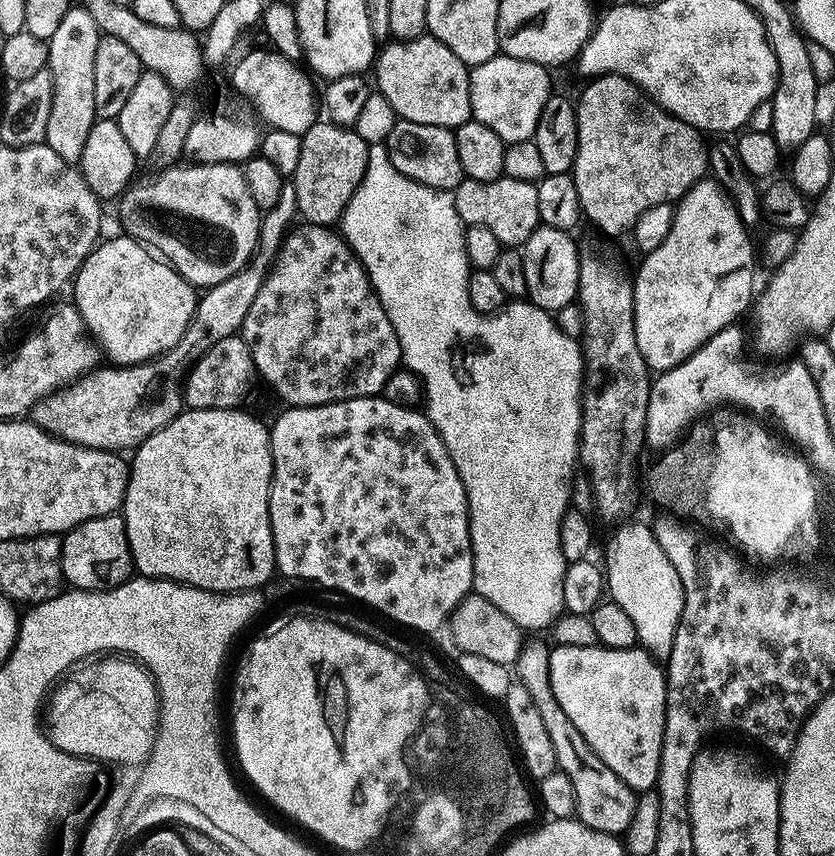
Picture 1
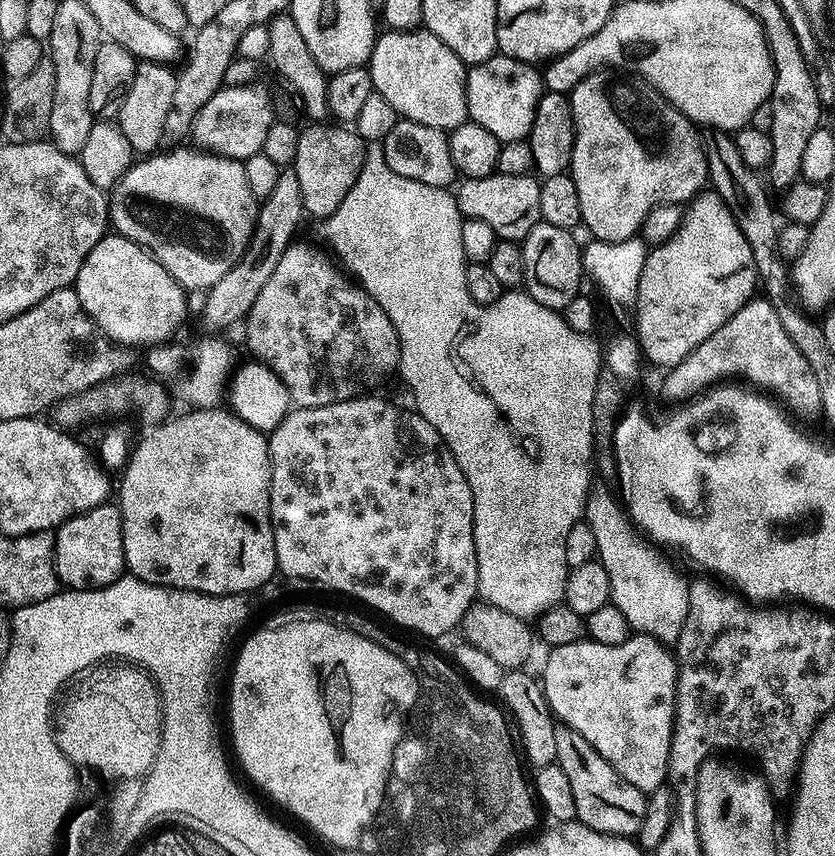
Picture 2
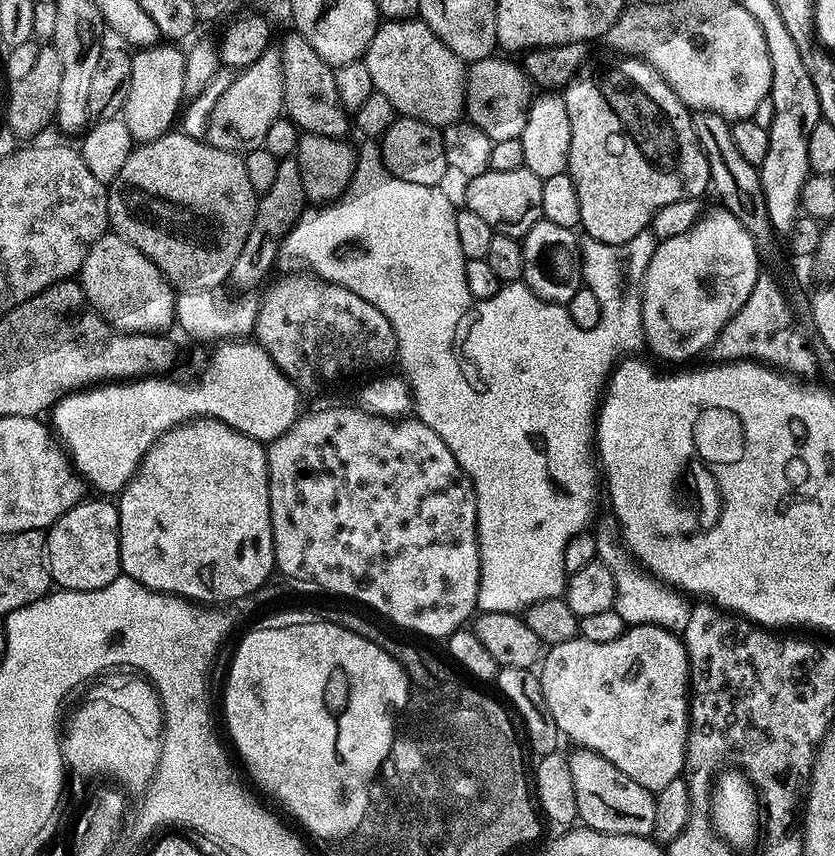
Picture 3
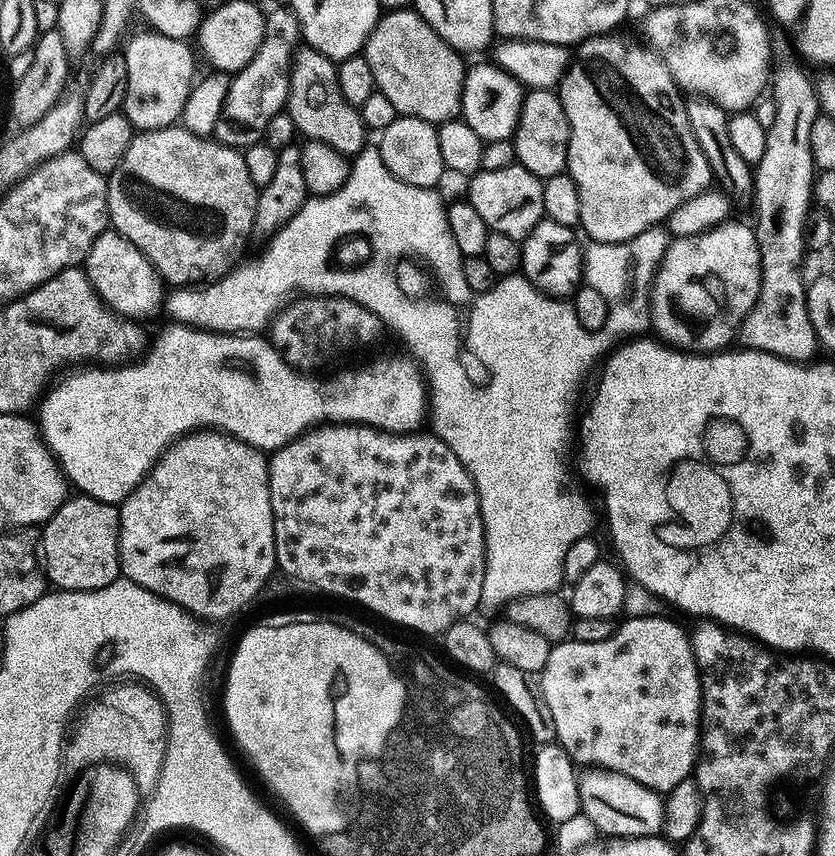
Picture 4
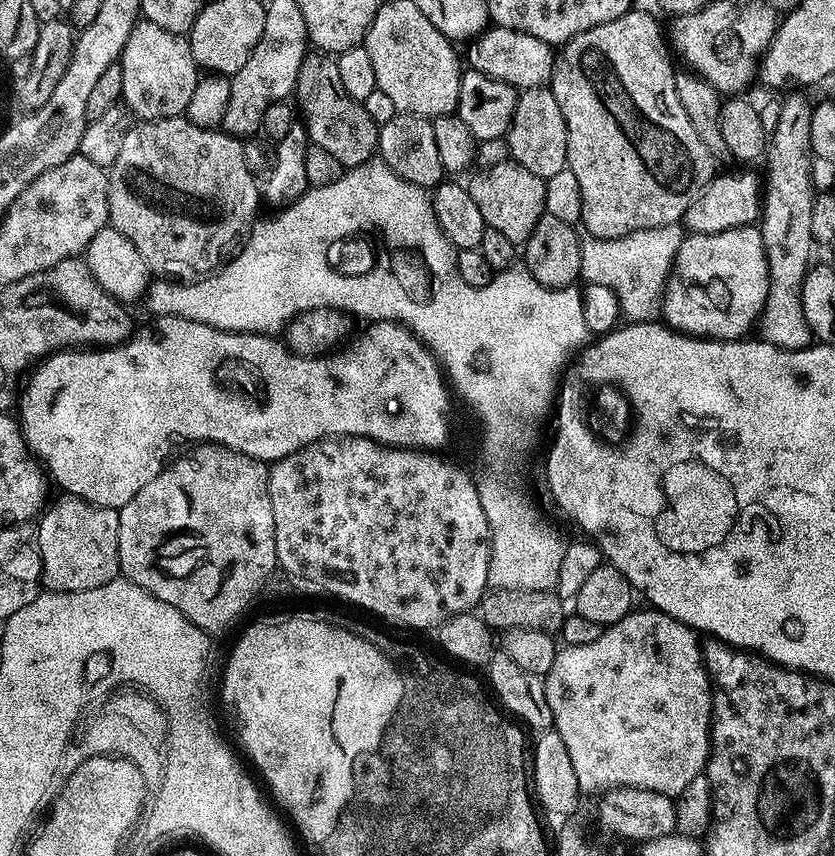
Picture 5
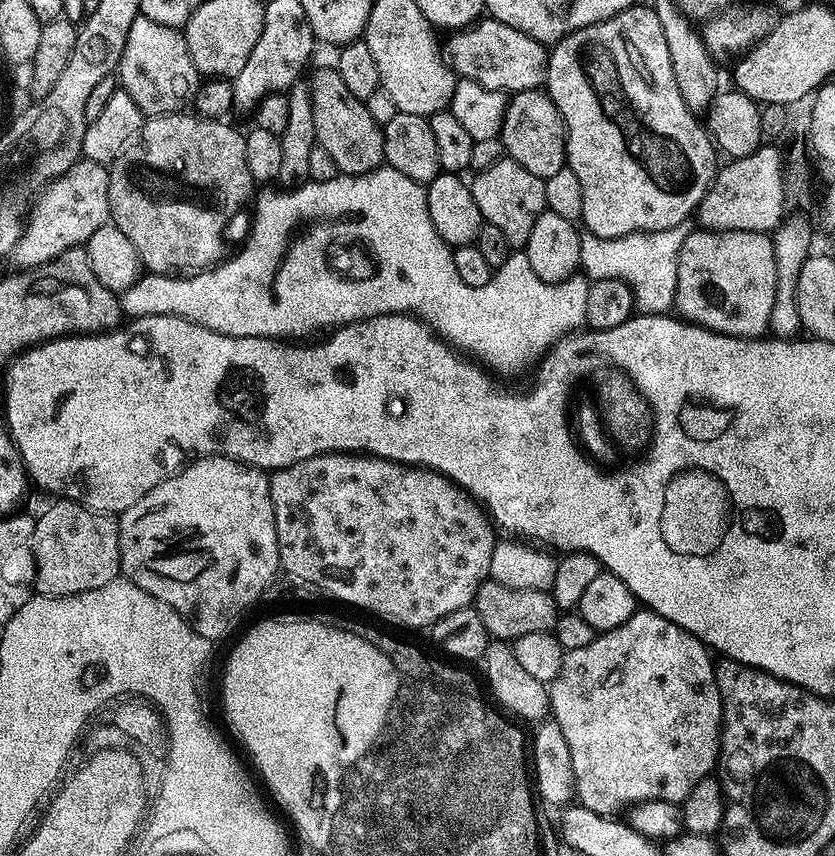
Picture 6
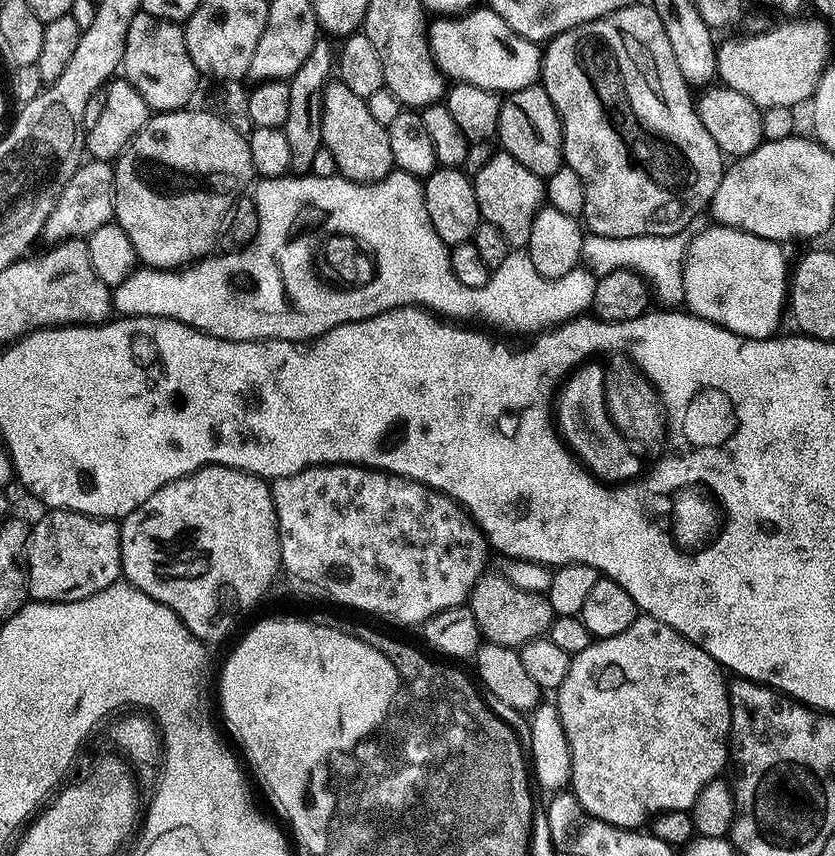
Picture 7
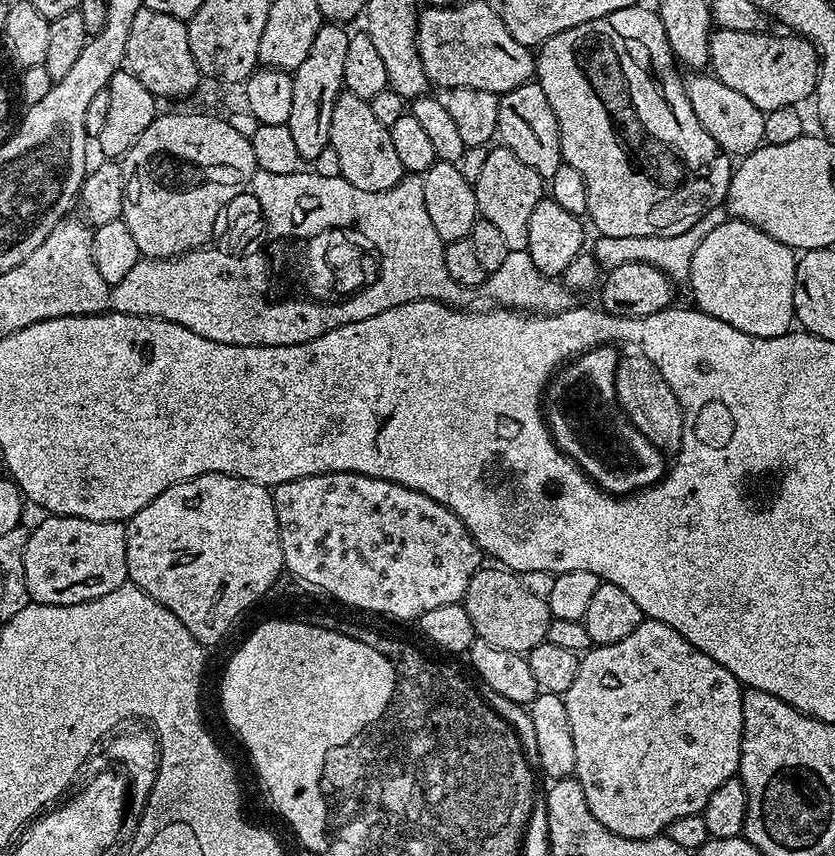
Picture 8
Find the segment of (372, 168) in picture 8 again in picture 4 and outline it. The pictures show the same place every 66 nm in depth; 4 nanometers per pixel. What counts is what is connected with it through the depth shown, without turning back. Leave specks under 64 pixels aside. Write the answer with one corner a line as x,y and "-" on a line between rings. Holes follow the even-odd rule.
300,46
293,51
288,69
286,111
301,137
326,142
344,156
355,157
356,153
366,146
366,129
360,117
359,107
342,98
342,86
338,86
336,64
318,50

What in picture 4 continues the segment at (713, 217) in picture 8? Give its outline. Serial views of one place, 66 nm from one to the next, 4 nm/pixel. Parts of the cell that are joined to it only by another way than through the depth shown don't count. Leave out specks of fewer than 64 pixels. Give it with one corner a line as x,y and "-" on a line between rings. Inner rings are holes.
663,227
647,228
626,242
585,243
583,283
588,284
606,300
608,313
600,333
610,346
619,345
629,338
639,337
650,328
650,289
660,259
668,249
670,237

